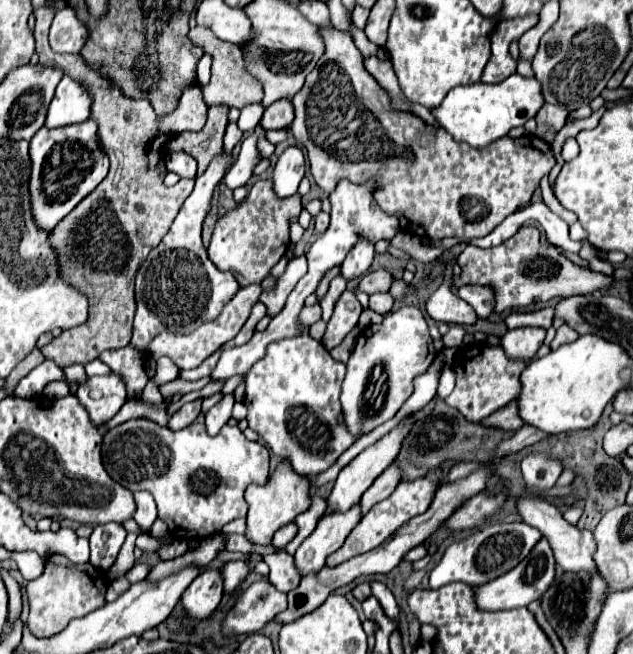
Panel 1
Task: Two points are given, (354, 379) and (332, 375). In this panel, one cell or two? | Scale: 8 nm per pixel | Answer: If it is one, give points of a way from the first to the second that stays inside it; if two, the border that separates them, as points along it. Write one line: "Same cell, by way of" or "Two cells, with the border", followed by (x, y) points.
Two cells, with the border (345, 364), (346, 373), (345, 378), (342, 382), (342, 393), (340, 396), (341, 409), (344, 417), (343, 425), (346, 425), (347, 431), (357, 439)

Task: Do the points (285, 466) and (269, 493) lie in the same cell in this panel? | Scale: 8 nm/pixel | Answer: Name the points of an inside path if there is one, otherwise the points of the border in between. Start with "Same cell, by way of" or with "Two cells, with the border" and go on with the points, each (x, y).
Same cell, by way of (281, 481)

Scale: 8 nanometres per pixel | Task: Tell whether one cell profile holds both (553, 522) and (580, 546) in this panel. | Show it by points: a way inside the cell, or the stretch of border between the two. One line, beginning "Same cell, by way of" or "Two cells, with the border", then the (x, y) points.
Same cell, by way of (561, 538)

